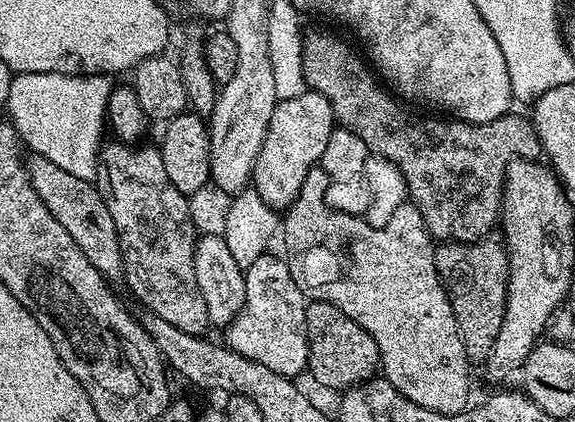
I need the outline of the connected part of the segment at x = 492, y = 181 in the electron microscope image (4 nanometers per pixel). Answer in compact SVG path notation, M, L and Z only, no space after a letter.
M308 33L303 39L303 75L308 87L329 100L336 123L342 129L361 136L370 153L379 154L399 167L409 200L421 212L425 229L431 233L432 239L440 243L476 242L478 238L488 237L492 233L491 225L494 222L496 225L501 214L507 165L516 159L535 160L540 157L539 137L530 117L523 115L522 118L516 112L508 112L488 122L460 122L447 116L422 118L406 110L411 109L406 105L391 102L392 95L385 89L384 83L364 59L363 62L351 51L350 44L335 34Z

